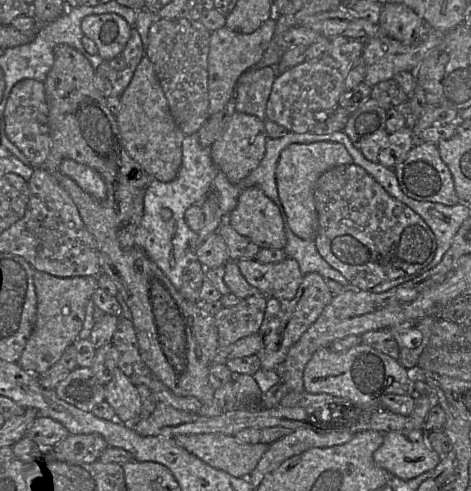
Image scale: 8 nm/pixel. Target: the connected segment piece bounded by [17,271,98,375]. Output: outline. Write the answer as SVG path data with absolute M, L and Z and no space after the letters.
M36 271L34 283L38 301L37 320L17 363L25 371L40 375L57 363L67 347L79 339L86 306L98 287L98 281L96 276L62 277Z

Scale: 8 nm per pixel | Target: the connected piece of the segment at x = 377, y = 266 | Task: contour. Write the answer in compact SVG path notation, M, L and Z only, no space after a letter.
M355 163L338 165L322 173L314 186L318 214L316 247L321 256L341 272L354 289L371 290L376 285L407 275L419 275L434 258L435 234L424 219L392 197L366 170Z

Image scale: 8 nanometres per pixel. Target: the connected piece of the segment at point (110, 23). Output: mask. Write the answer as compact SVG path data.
M115 13L91 14L83 18L81 30L83 36L87 36L95 43L98 56L102 60L110 60L123 51L130 37L131 26L123 17Z

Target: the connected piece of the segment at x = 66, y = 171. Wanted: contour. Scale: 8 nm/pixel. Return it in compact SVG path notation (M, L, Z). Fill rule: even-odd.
M66 159L62 162L60 171L97 200L106 198L105 181L96 170L72 159Z

